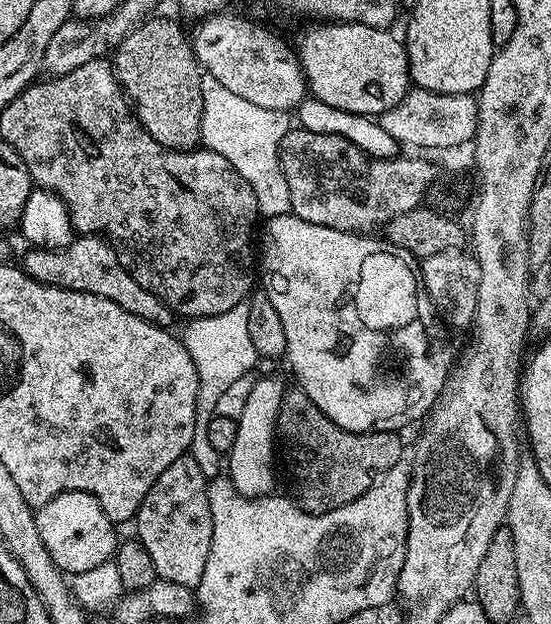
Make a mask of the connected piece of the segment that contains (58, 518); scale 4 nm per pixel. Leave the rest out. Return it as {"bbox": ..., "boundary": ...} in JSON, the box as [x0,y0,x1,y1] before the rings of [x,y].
{"bbox":[35,492,120,574],"boundary":[[[62,492],[57,494],[45,506],[35,512],[35,525],[41,542],[45,542],[45,550],[49,558],[59,567],[60,572],[70,574],[93,570],[93,566],[101,566],[106,560],[114,557],[120,543],[115,537],[116,525],[101,510],[97,498],[87,492]]]}

